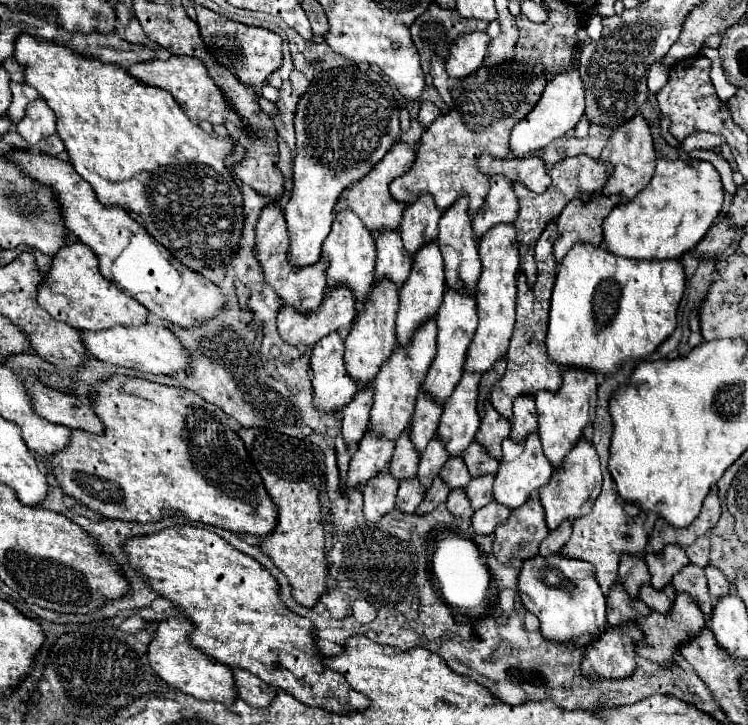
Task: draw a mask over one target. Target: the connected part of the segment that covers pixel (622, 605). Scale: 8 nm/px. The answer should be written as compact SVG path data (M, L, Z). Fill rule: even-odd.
M616 583L606 597L606 611L610 627L620 627L628 621L638 623L642 617L650 615L650 609L644 605L644 601L632 601L620 583Z

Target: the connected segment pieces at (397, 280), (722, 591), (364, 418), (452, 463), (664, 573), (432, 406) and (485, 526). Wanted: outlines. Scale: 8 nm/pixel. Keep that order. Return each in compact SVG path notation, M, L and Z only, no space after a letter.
M382 231L376 239L378 257L376 257L376 275L374 281L380 283L384 279L392 281L398 289L406 283L406 277L412 269L412 257L402 247L402 239L398 231Z
M708 565L706 569L706 579L708 579L708 587L710 587L710 595L712 595L712 601L716 603L718 599L722 599L724 595L730 593L730 583L726 581L726 577L712 565Z
M362 387L354 399L342 409L342 435L348 447L360 443L368 431L368 417L372 409L372 387Z
M450 457L446 465L440 471L440 479L450 487L450 489L466 489L470 483L470 473L462 461L462 457Z
M666 545L666 551L662 551L662 555L646 553L644 559L646 559L650 575L652 575L652 587L658 591L662 591L666 585L670 585L674 573L682 571L690 563L688 555L678 545Z
M418 393L416 411L410 421L410 439L418 453L422 453L430 443L430 439L436 435L440 415L442 415L442 407L430 401L430 397L426 397L424 393Z
M492 501L492 503L488 503L486 507L482 507L480 511L474 513L472 527L478 535L492 535L494 529L498 525L502 525L502 521L506 521L508 517L510 517L510 509Z

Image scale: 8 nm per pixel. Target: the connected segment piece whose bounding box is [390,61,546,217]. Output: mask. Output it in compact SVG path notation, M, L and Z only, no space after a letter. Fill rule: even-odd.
M516 61L488 69L488 67L480 67L474 75L462 79L458 83L458 87L454 89L454 103L460 103L460 113L456 109L448 111L446 115L440 115L422 135L420 143L416 145L416 161L412 165L410 171L406 171L404 175L400 175L398 179L394 179L390 183L390 193L396 201L400 203L414 203L420 195L430 193L436 201L436 207L440 211L446 211L456 199L460 199L462 195L470 197L470 209L468 215L474 217L474 213L484 205L486 193L488 193L488 177L478 173L474 167L474 161L482 155L494 155L496 159L506 159L508 157L508 139L510 139L510 131L512 127L522 121L530 109L536 105L536 101L542 95L542 89L546 85L546 77L542 71L534 71L530 65L520 65Z

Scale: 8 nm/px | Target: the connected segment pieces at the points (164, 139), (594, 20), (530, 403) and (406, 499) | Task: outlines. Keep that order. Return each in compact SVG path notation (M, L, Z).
M28 33L18 35L14 59L24 69L24 83L34 87L56 113L56 133L64 141L76 173L94 187L100 203L120 205L146 221L140 225L194 271L228 261L238 247L244 223L240 189L224 167L224 159L232 151L230 139L208 135L184 115L172 93L140 83L122 65L102 65L96 57L84 57L56 41L38 41Z
M594 13L586 25L586 31L592 39L598 39L602 35L602 17L598 13Z
M524 395L514 401L514 419L512 419L510 439L514 443L522 443L526 441L530 433L536 433L536 407L534 407L534 397Z
M406 479L400 483L400 489L398 489L398 495L396 495L396 505L402 513L414 513L416 507L422 503L422 487L418 483L418 479Z

